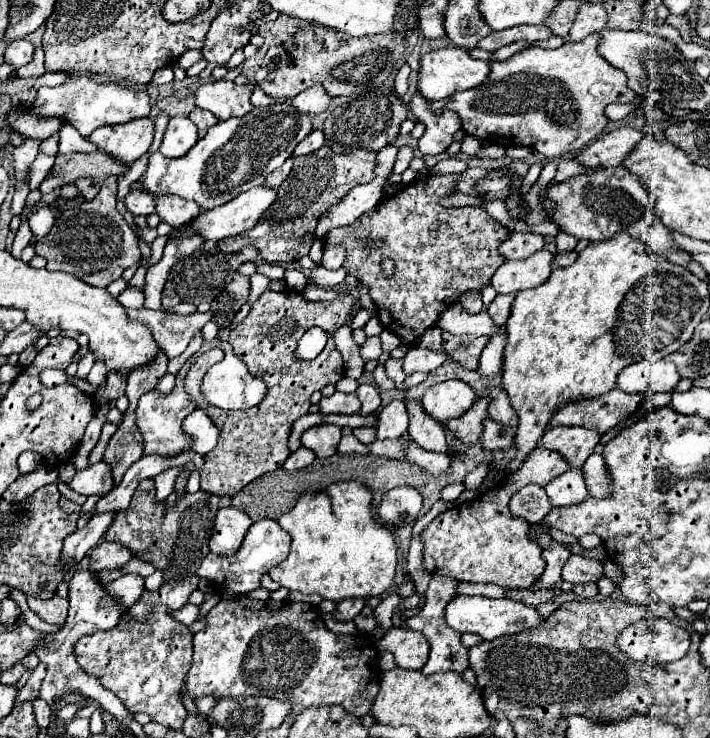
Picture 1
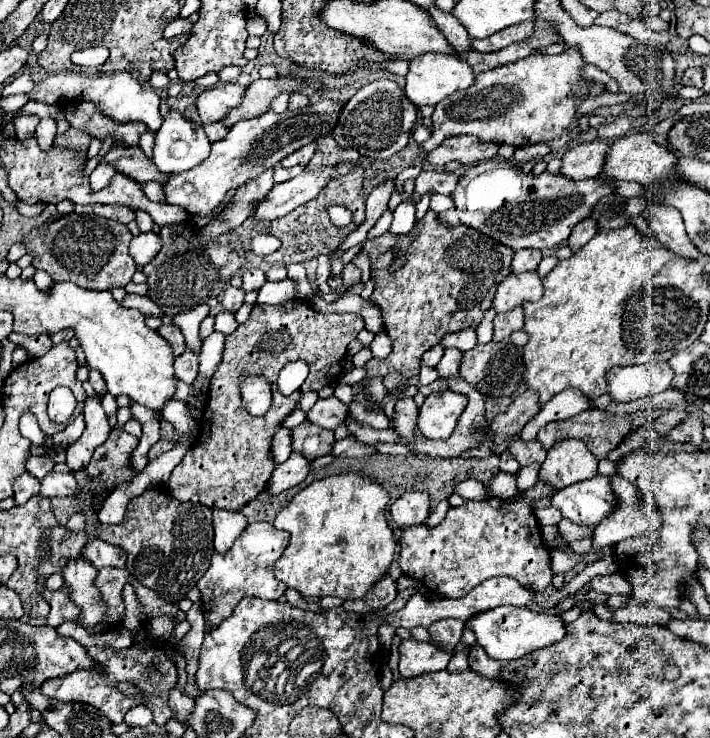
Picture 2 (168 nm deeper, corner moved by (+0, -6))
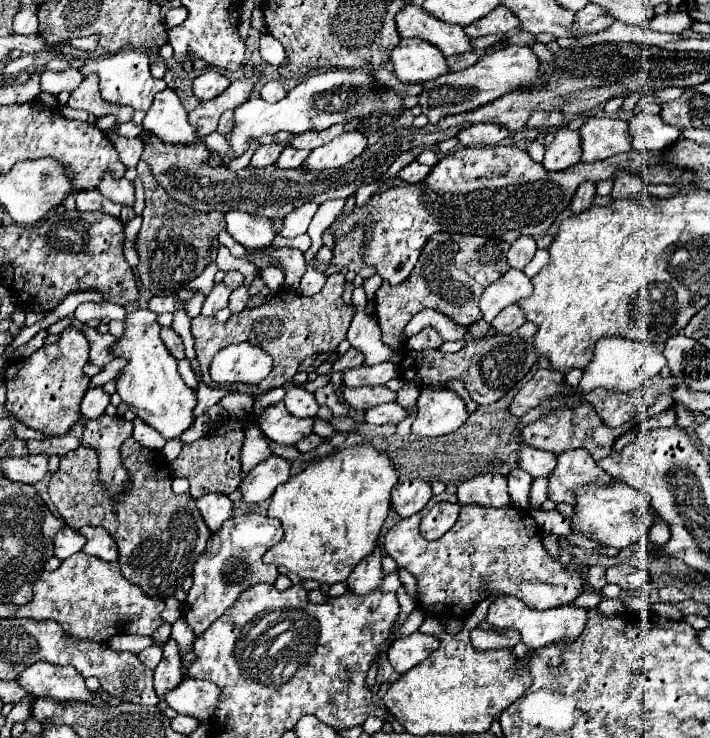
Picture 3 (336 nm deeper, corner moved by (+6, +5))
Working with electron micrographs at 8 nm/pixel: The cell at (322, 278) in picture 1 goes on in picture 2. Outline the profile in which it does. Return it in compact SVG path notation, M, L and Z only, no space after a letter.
M280 280L280 282L266 282L258 290L258 300L260 304L282 304L288 302L290 298L296 296L296 288L292 280Z

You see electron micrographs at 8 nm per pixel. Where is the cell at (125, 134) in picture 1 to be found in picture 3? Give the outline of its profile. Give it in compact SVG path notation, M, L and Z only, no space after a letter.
M88 75L84 77L84 81L72 91L70 99L68 99L68 107L72 109L84 109L96 117L100 115L116 115L118 123L126 123L132 119L134 109L132 107L120 107L120 105L108 105L108 101L104 101L100 97L98 91L98 77L96 75Z

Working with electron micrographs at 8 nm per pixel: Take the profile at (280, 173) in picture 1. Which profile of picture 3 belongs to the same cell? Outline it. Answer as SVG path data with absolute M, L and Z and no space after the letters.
M286 147L286 149L280 153L280 157L278 157L278 161L276 161L276 167L278 167L278 169L296 169L296 167L302 165L302 161L308 157L308 153L310 153L310 151L298 151L298 149L294 149L294 147Z

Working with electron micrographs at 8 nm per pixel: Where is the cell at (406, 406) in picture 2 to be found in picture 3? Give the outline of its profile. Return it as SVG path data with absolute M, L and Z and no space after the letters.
M364 385L364 387L346 387L344 389L344 401L354 407L354 409L370 409L376 407L380 403L394 403L396 401L396 391L390 391L388 387L372 387L372 385Z

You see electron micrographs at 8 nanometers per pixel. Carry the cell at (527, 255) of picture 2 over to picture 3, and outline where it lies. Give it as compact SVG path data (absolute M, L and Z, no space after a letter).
M520 237L512 243L508 251L508 265L514 269L524 269L536 253L536 241L532 237Z

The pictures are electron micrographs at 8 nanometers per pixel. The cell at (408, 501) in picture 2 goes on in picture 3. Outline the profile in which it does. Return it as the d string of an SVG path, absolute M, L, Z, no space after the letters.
M406 481L392 493L392 507L400 517L420 513L432 497L432 489L426 481Z

